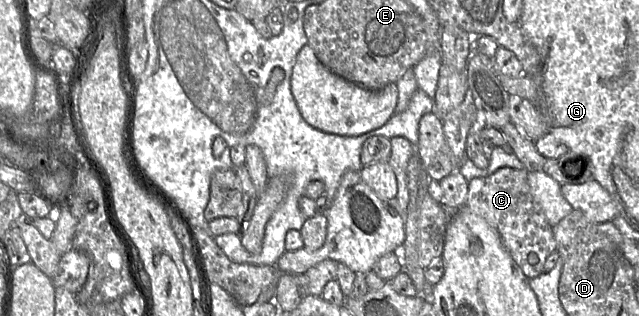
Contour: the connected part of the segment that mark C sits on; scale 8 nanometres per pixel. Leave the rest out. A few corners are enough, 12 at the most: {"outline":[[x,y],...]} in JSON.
{"outline":[[527,170],[468,182],[465,205],[498,232],[523,274],[556,241]]}

